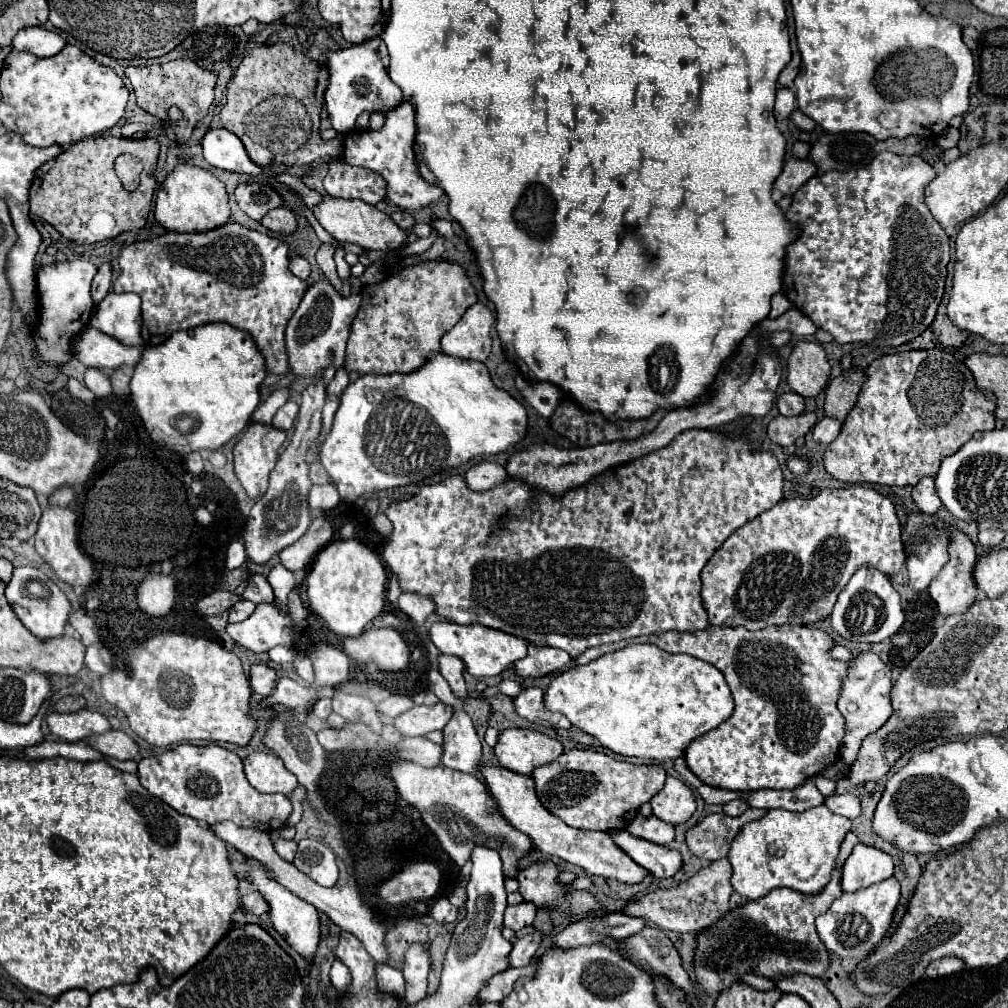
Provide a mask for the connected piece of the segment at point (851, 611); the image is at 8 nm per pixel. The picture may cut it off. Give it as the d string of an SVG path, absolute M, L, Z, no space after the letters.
M861 565L847 587L839 593L839 599L831 613L833 629L849 641L855 643L879 643L899 631L903 625L903 609L899 603L899 593L893 589L889 577L875 567Z

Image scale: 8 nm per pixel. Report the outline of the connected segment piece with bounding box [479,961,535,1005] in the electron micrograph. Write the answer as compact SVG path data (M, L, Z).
M535 961L529 967L523 969L513 969L509 967L507 971L499 971L497 975L493 975L479 991L479 1001L491 1003L491 1001L501 1001L503 997L507 997L511 993L511 987L515 985L515 981L519 977L531 977L535 973Z

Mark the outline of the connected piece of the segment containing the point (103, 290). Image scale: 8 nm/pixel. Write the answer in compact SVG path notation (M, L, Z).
M109 263L101 265L95 279L93 279L93 287L91 287L91 295L95 299L95 303L99 303L111 289L111 275L113 275L113 267Z

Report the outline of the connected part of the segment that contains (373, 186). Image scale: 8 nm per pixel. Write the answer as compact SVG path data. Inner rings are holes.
M343 161L329 163L329 173L323 179L323 185L333 197L361 199L369 205L377 205L387 197L387 183L379 173L363 167L351 167Z

